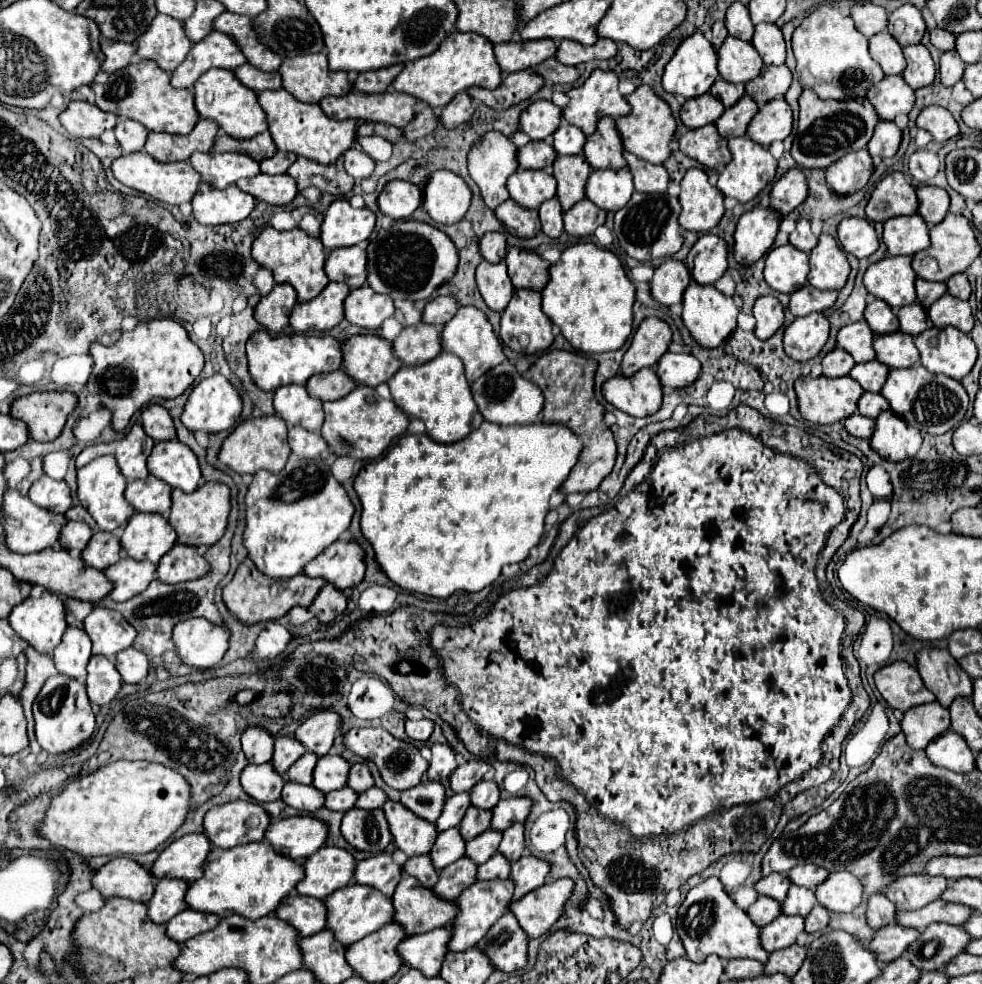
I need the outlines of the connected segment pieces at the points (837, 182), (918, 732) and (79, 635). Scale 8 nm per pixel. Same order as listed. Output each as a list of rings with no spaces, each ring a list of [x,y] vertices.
[[[859,149],[841,157],[841,161],[829,165],[829,169],[825,169],[825,179],[833,193],[851,195],[867,185],[871,173],[873,173],[871,155],[867,153],[867,149]]]
[[[937,701],[915,705],[905,711],[901,729],[911,749],[925,749],[935,737],[949,729],[949,709],[941,707]]]
[[[69,627],[53,651],[53,661],[59,673],[83,681],[87,677],[87,663],[91,659],[91,641],[83,629]]]

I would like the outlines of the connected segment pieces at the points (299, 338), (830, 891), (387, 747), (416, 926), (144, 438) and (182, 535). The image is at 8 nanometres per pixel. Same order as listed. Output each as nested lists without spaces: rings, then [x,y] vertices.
[[[257,331],[247,341],[247,359],[253,383],[259,389],[275,391],[281,385],[305,385],[313,375],[337,371],[341,367],[341,345],[329,335],[271,335],[269,331]]]
[[[839,871],[839,873],[831,873],[827,881],[817,885],[815,895],[825,909],[851,913],[863,899],[863,885],[851,873]]]
[[[351,729],[349,733],[345,733],[345,745],[347,749],[351,749],[353,753],[361,755],[363,759],[371,759],[377,763],[379,773],[383,777],[383,781],[399,791],[411,789],[413,785],[419,785],[423,775],[429,769],[429,761],[425,761],[421,757],[419,747],[415,747],[413,743],[395,739],[391,733],[387,733],[385,729]]]
[[[403,877],[393,893],[393,921],[405,927],[407,937],[445,927],[457,917],[457,901],[441,901],[433,889],[417,885],[413,877]]]
[[[141,423],[133,425],[127,433],[127,441],[113,441],[113,443],[95,443],[87,445],[77,457],[75,465],[77,469],[85,467],[89,461],[101,457],[101,455],[113,455],[121,473],[127,477],[127,481],[135,479],[145,479],[147,467],[145,461],[153,449],[153,439],[143,431]]]
[[[205,483],[197,487],[193,493],[173,489],[171,509],[165,517],[169,525],[175,529],[179,543],[205,549],[205,547],[215,545],[223,537],[225,527],[227,527],[227,515],[229,515],[229,487],[221,483]]]

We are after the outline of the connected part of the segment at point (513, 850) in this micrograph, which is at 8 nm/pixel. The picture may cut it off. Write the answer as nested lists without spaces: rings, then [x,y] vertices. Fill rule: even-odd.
[[[517,823],[511,825],[505,833],[503,833],[503,841],[499,845],[499,853],[503,853],[511,863],[517,861],[525,851],[525,825]]]

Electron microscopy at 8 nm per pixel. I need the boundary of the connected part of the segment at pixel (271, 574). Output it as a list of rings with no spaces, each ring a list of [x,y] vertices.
[[[291,455],[283,471],[279,471],[275,475],[269,471],[257,471],[253,475],[253,481],[247,487],[247,495],[245,495],[243,545],[249,553],[249,559],[255,563],[255,567],[263,575],[267,575],[273,581],[291,579],[297,573],[301,573],[303,567],[311,559],[315,559],[331,543],[335,543],[343,531],[347,531],[353,513],[355,513],[353,503],[349,501],[345,489],[335,481],[329,467],[321,461],[321,457],[299,459],[299,457]]]

